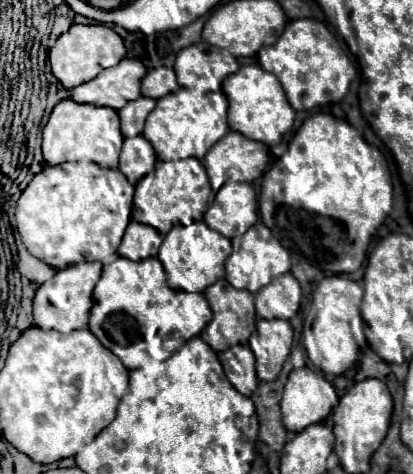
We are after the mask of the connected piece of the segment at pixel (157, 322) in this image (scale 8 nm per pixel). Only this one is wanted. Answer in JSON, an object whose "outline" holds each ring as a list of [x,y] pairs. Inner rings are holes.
{"outline":[[[118,257],[102,267],[102,275],[94,287],[94,305],[90,309],[88,329],[98,341],[122,359],[128,367],[128,347],[144,343],[152,359],[164,361],[188,339],[200,335],[210,323],[212,311],[202,293],[186,293],[170,289],[164,267],[156,257],[130,261]],[[132,317],[132,319],[130,319]]]}

